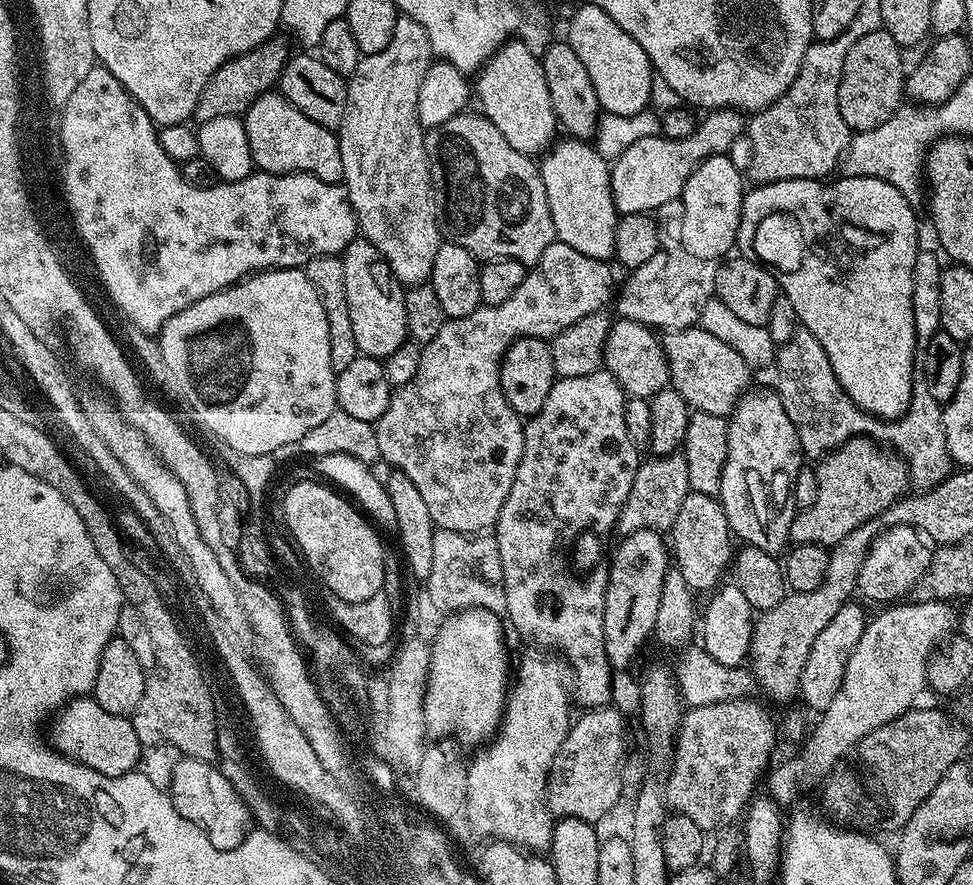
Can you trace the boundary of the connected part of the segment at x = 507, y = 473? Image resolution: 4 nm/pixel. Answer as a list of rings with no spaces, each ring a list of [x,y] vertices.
[[[553,242],[550,246],[546,246],[542,258],[538,258],[538,262],[528,268],[526,278],[522,278],[522,286],[518,286],[518,290],[514,290],[514,294],[510,294],[510,298],[506,302],[502,302],[502,306],[481,306],[475,308],[469,316],[445,319],[442,330],[438,330],[438,334],[434,334],[430,343],[423,345],[414,378],[410,378],[410,382],[406,382],[406,386],[393,391],[386,414],[382,414],[382,418],[376,420],[374,427],[378,438],[380,460],[383,463],[392,464],[388,466],[397,472],[406,474],[406,478],[410,478],[410,482],[414,482],[418,494],[422,494],[422,499],[426,501],[426,506],[430,510],[430,518],[436,528],[445,528],[465,534],[480,534],[495,525],[498,514],[502,510],[502,502],[506,502],[506,494],[510,494],[510,486],[514,486],[514,474],[518,470],[518,462],[522,458],[525,425],[525,421],[510,406],[510,402],[506,402],[506,394],[502,394],[500,360],[506,354],[509,346],[518,338],[523,336],[551,338],[557,336],[562,330],[566,330],[566,326],[574,326],[574,322],[578,322],[578,318],[586,318],[586,314],[601,311],[605,307],[604,303],[608,299],[611,301],[614,296],[611,267],[613,268],[611,263],[586,258],[586,254],[578,254],[578,250],[574,250],[574,246]]]

